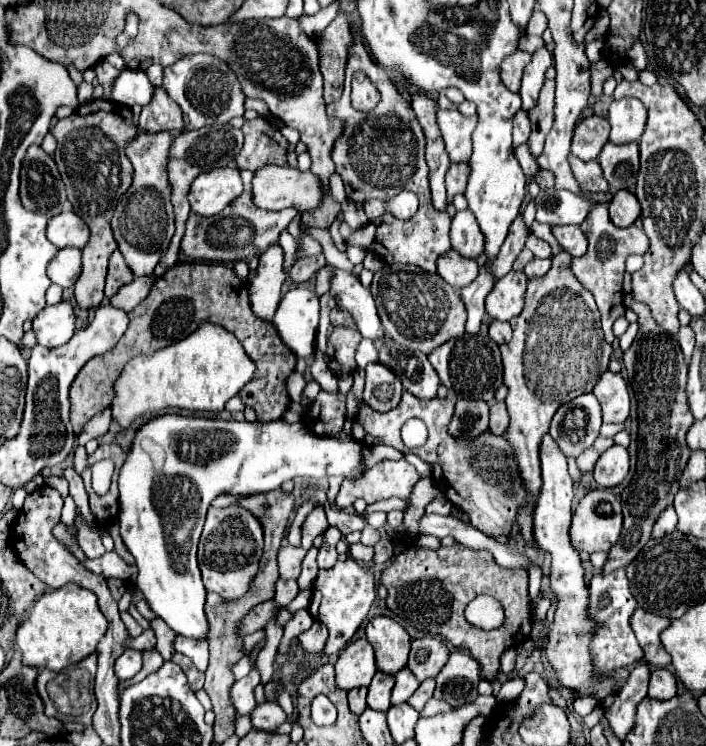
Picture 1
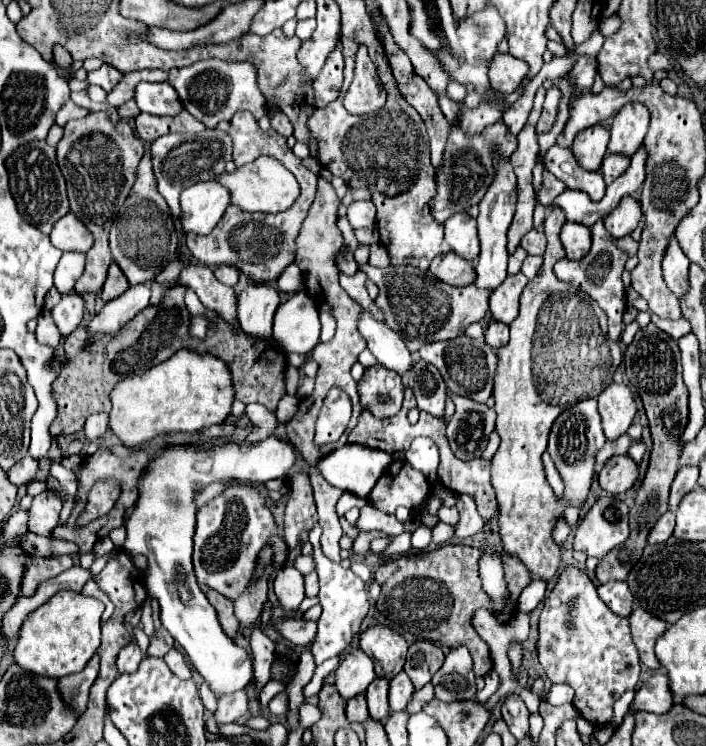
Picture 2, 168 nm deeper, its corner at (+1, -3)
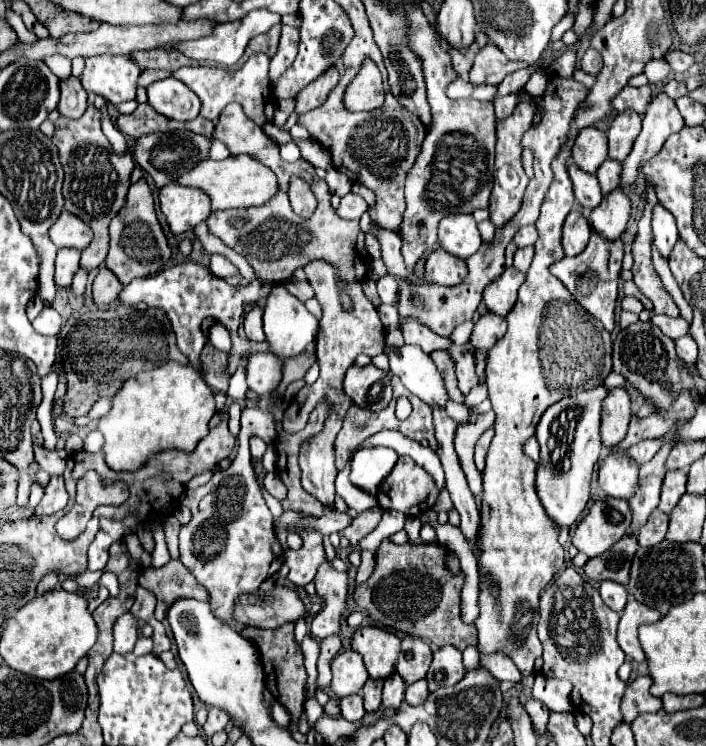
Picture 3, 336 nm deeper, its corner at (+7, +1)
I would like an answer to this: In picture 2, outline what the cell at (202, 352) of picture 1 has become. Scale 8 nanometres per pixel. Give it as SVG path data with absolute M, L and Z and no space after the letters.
M178 350L170 360L146 370L140 378L126 378L110 392L110 428L126 444L138 446L160 432L200 430L228 418L234 402L234 380L228 364L210 352Z

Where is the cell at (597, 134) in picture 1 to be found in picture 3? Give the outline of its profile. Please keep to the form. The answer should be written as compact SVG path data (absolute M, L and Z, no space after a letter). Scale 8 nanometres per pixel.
M584 128L576 138L574 162L588 174L596 174L600 164L608 158L606 134L598 128Z

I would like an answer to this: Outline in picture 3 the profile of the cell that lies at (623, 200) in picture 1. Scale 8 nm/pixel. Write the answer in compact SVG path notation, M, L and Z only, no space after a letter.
M616 190L602 198L600 206L596 206L590 212L588 222L596 234L604 236L606 240L616 240L626 230L628 214L630 214L630 198L622 190Z

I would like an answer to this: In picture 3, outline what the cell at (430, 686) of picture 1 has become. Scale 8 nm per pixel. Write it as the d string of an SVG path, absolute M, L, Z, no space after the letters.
M418 680L418 682L414 682L412 686L406 688L406 702L408 702L408 704L418 706L418 704L422 704L426 698L428 698L426 680Z

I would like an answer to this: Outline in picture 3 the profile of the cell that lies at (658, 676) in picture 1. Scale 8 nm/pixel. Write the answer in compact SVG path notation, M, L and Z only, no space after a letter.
M640 676L628 684L624 700L622 700L622 712L626 722L632 722L642 712L656 712L662 708L662 700L650 696L648 692L650 686L652 686L650 676Z

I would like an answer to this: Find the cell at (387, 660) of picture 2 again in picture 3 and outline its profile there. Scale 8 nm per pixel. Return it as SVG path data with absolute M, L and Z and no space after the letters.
M378 626L358 628L352 636L352 650L362 656L372 678L384 680L394 672L400 654L400 638Z

